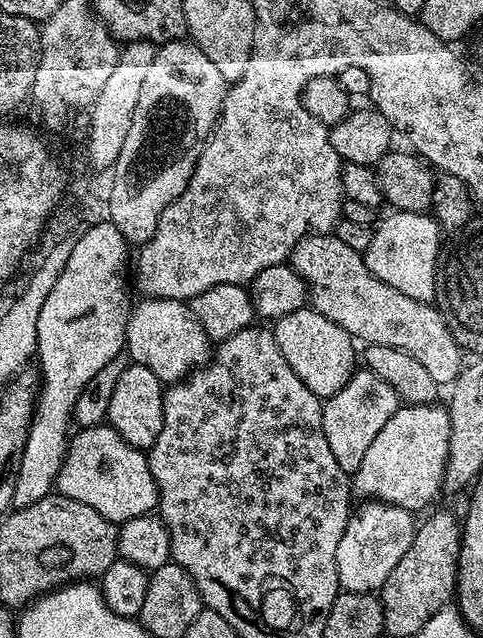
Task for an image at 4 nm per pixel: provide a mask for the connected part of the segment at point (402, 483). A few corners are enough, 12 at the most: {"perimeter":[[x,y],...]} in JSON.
{"perimeter":[[398,406],[351,487],[414,513],[441,493],[444,406]]}

